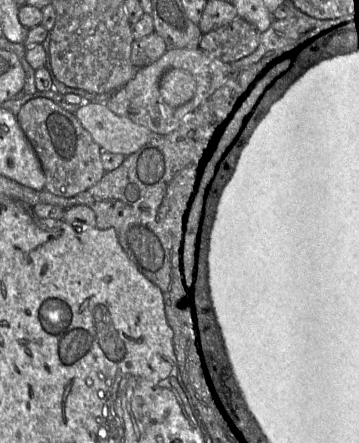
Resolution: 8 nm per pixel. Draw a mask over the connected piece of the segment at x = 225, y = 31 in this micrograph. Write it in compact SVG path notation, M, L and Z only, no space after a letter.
M241 17L202 34L199 48L225 63L233 63L251 54L259 44L260 32Z

